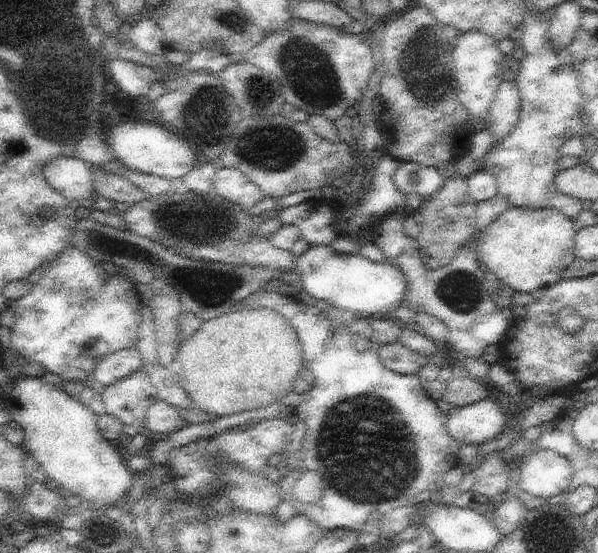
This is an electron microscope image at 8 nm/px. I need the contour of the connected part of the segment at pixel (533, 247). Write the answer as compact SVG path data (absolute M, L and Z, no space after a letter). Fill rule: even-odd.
M511 206L495 221L492 221L481 233L478 233L474 244L479 259L491 278L499 278L515 292L533 294L544 292L562 279L563 272L576 258L575 246L578 230L566 215L555 208L539 208Z

